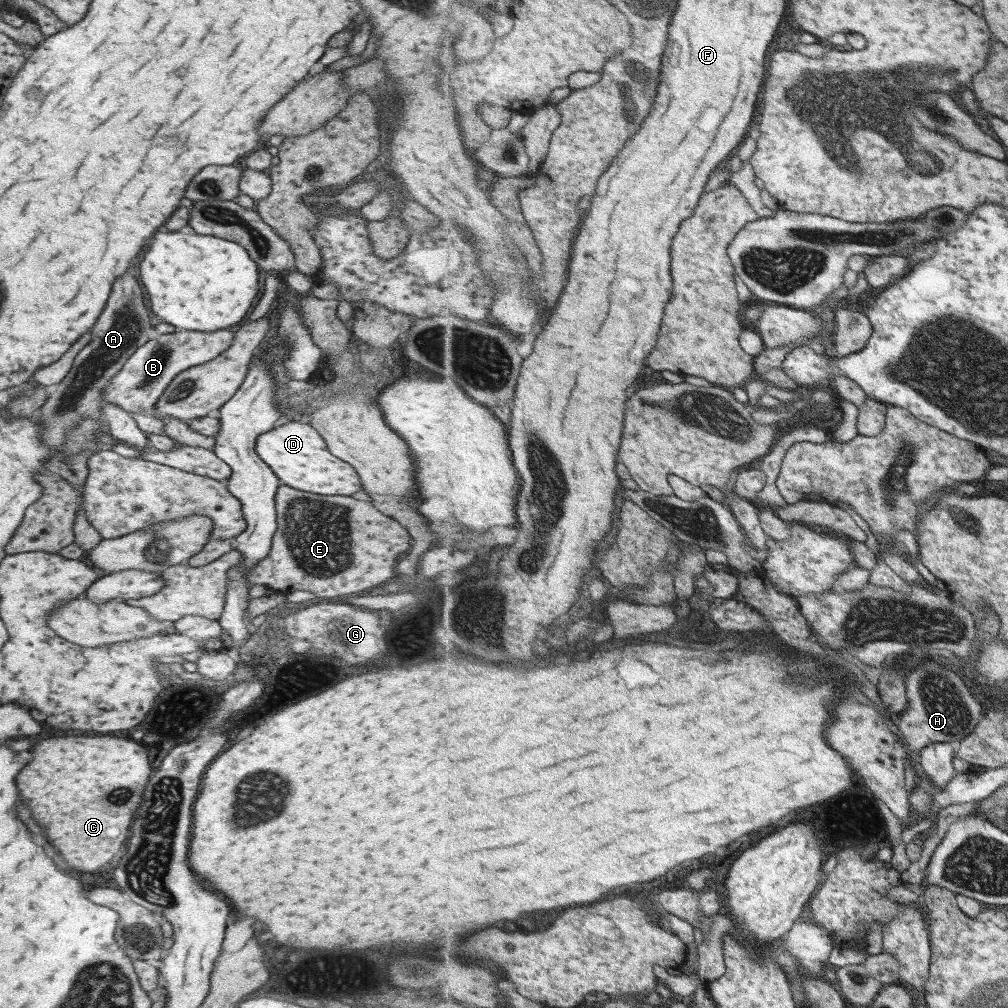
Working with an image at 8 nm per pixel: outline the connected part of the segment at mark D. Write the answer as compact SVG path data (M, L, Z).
M287 422L257 435L254 451L274 472L281 484L325 496L351 496L361 488L357 474L343 460L331 456L319 433L309 423Z

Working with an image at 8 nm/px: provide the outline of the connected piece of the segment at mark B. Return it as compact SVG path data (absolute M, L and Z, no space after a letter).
M234 330L184 331L153 335L136 348L102 391L103 403L116 404L128 413L152 414L154 404L171 380L190 366L215 358L233 340Z

